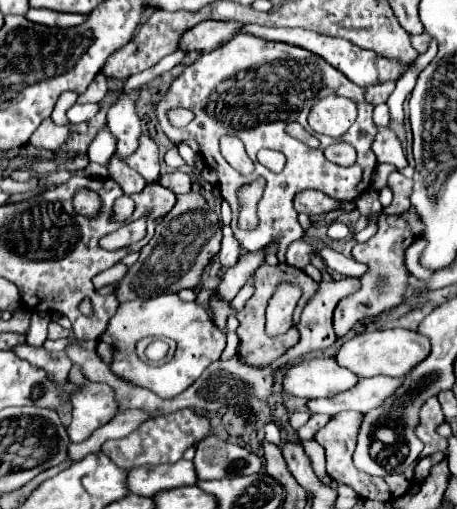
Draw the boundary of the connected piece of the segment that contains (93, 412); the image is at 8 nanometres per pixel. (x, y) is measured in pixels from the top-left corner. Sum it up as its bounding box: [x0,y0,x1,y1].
[67,367,117,443]

